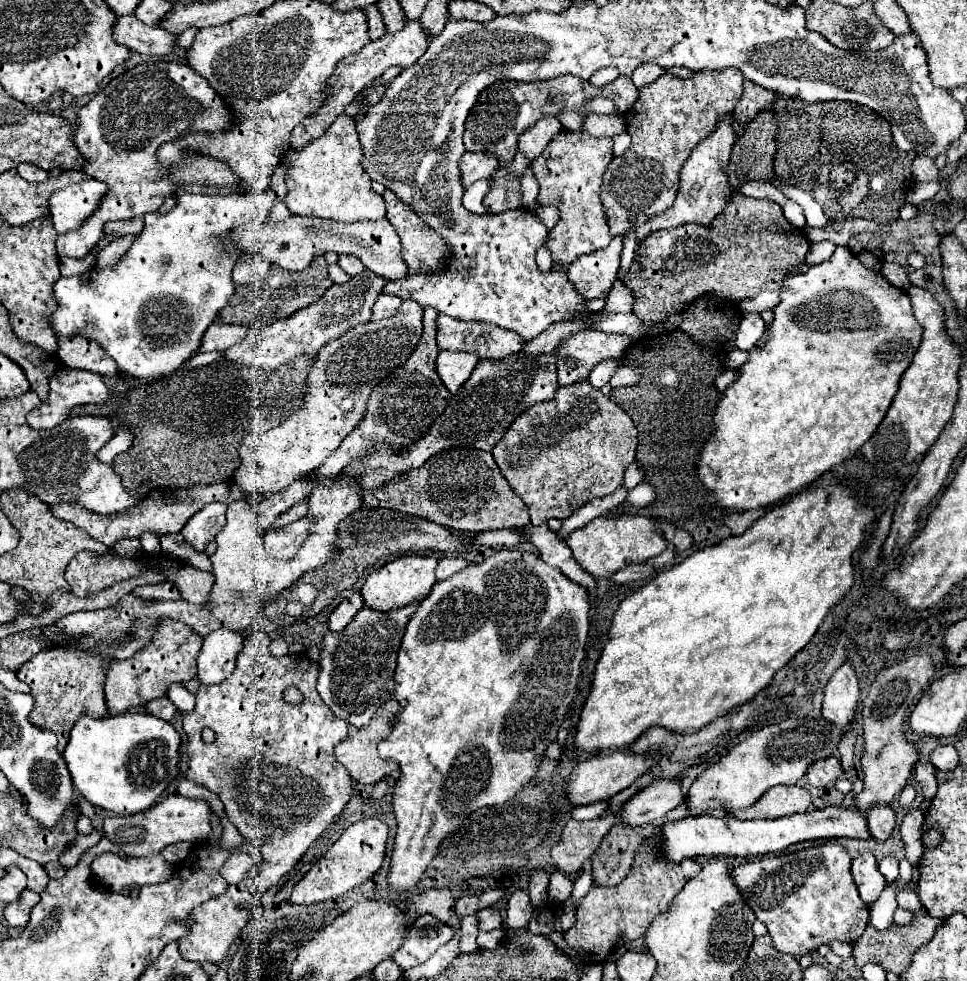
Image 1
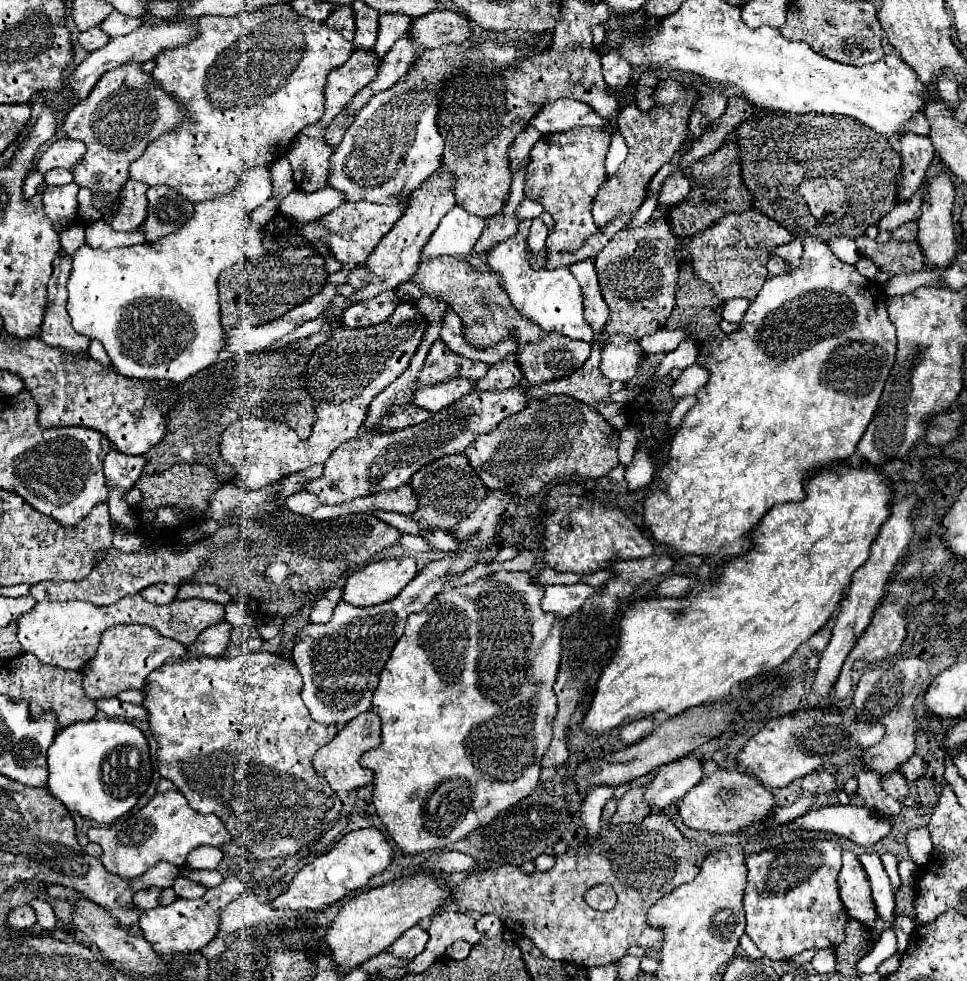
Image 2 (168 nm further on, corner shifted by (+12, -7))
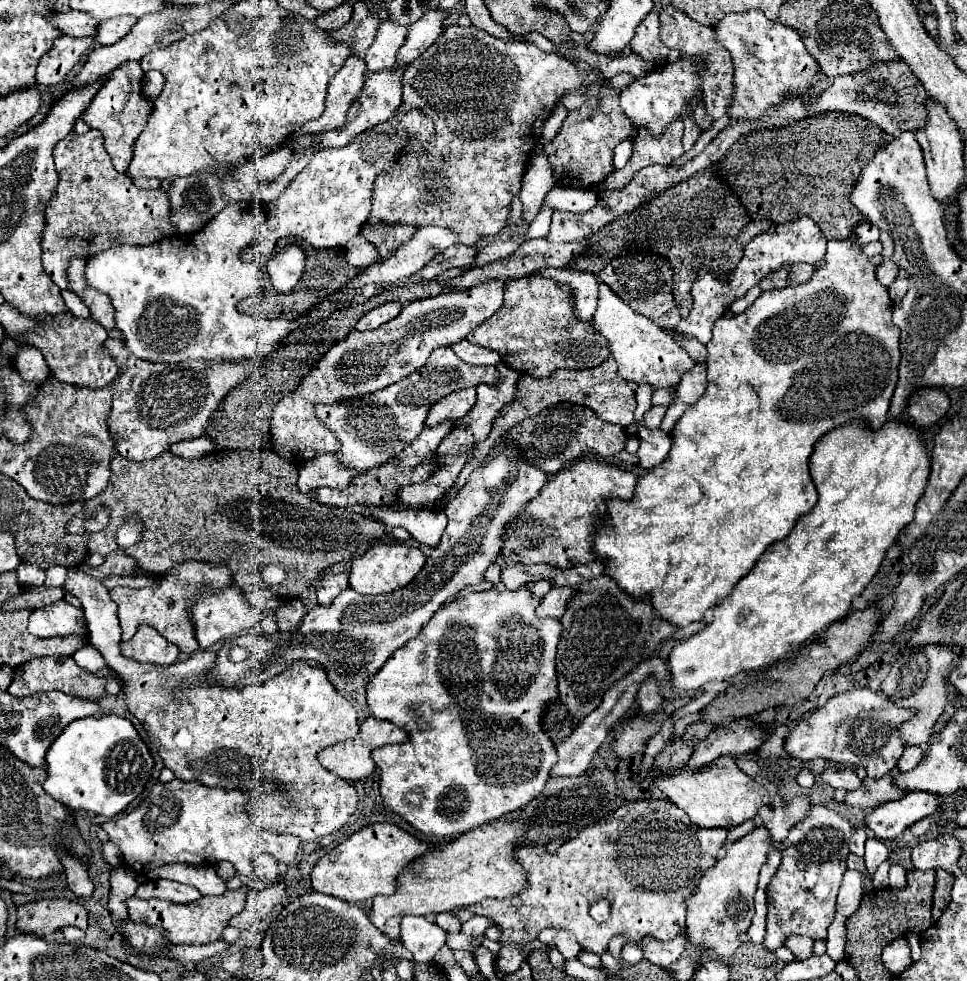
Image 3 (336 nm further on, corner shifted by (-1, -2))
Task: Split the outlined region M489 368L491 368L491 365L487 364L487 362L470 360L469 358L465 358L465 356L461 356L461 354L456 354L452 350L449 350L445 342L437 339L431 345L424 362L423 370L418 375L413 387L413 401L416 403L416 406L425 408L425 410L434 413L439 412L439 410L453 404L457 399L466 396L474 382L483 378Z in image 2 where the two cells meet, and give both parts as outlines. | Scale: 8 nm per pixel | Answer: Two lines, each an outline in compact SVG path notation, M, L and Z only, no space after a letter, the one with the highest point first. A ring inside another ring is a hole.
M437 339L427 353L423 370L418 375L413 391L420 389L420 386L436 384L455 377L469 378L470 381L476 382L485 376L489 368L491 365L487 362L470 360L456 354L449 350L445 342Z
M455 377L436 384L423 385L414 391L413 401L416 406L436 413L466 396L473 384L469 378Z

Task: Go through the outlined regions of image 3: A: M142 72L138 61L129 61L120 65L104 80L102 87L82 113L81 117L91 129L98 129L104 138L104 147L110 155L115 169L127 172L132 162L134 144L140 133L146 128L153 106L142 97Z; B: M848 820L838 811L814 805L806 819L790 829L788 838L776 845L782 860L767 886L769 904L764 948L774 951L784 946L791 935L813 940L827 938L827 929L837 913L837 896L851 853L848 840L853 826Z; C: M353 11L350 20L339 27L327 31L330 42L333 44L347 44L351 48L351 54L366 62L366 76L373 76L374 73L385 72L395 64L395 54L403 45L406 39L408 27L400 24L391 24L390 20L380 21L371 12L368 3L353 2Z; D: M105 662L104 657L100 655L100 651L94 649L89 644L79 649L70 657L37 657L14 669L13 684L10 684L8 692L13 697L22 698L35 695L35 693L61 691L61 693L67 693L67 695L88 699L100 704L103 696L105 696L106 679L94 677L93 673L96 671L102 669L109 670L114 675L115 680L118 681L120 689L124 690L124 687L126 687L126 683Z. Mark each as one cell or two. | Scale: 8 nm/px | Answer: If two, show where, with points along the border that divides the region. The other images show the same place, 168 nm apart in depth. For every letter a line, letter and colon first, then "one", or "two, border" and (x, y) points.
A: one
B: one
C: two, border (380, 21), (375, 30), (374, 38), (366, 49), (363, 58)
D: two, border (72, 656), (79, 666), (92, 673)

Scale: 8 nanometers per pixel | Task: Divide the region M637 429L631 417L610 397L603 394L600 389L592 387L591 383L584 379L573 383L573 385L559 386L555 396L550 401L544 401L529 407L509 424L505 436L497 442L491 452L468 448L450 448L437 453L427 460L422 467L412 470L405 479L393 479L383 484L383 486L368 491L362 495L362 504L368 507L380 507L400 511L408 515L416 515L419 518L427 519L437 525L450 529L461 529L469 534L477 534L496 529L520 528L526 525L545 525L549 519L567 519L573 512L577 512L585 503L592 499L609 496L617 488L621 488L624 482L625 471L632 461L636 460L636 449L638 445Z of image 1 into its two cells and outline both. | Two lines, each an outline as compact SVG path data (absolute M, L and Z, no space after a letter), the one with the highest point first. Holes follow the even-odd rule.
M584 379L573 385L559 386L553 399L525 409L509 424L504 438L490 453L503 477L527 506L530 524L540 526L549 519L567 519L585 503L609 496L621 488L627 467L636 460L637 434L631 417Z
M468 448L437 453L405 479L393 479L362 495L362 504L416 515L437 525L477 534L496 529L520 528L531 523L529 511L494 461L493 454Z

